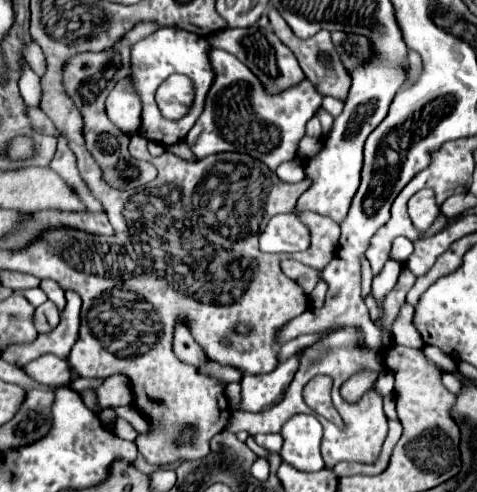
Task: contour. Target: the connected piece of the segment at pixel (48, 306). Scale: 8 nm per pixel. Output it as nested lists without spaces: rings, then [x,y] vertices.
[[[47,300],[39,308],[35,308],[33,322],[35,322],[37,332],[49,332],[49,330],[53,330],[59,324],[59,310],[57,310],[57,306],[51,300]]]

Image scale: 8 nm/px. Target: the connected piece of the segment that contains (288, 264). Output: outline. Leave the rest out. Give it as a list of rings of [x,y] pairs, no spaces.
[[[283,260],[281,262],[281,270],[291,276],[295,282],[299,282],[305,290],[305,294],[311,294],[313,288],[317,286],[317,280],[319,280],[319,272],[315,268],[309,268],[297,260]]]

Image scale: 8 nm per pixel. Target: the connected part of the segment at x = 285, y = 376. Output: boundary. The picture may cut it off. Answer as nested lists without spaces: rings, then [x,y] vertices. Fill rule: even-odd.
[[[291,356],[283,360],[275,372],[269,374],[245,374],[241,382],[243,394],[243,410],[261,412],[273,408],[285,394],[285,388],[291,384],[295,372],[299,368],[299,356]]]

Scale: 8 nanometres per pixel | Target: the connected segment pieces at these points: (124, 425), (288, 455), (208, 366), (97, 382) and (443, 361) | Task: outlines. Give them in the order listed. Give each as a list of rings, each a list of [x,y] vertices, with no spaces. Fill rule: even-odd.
[[[117,418],[117,422],[113,424],[113,432],[115,432],[119,438],[129,440],[129,442],[135,442],[135,438],[137,438],[135,428],[133,428],[127,420],[123,420],[123,418]]]
[[[293,416],[283,426],[281,436],[285,442],[279,454],[287,464],[301,472],[317,472],[325,466],[321,458],[323,426],[315,416]]]
[[[177,322],[177,328],[175,328],[175,336],[173,336],[173,352],[177,354],[177,358],[181,362],[187,362],[187,364],[193,364],[197,370],[205,372],[205,374],[211,374],[211,376],[217,376],[217,368],[225,368],[213,360],[209,360],[201,346],[193,340],[189,328],[181,322]]]
[[[78,378],[71,382],[71,388],[78,393],[83,392],[86,389],[94,388],[96,389],[103,383],[104,379],[88,379],[88,378]]]
[[[427,346],[427,350],[423,350],[425,352],[425,356],[427,358],[431,358],[439,368],[448,372],[455,372],[457,370],[457,363],[451,356],[447,356],[447,354],[443,354],[439,348],[435,348],[435,346]]]

